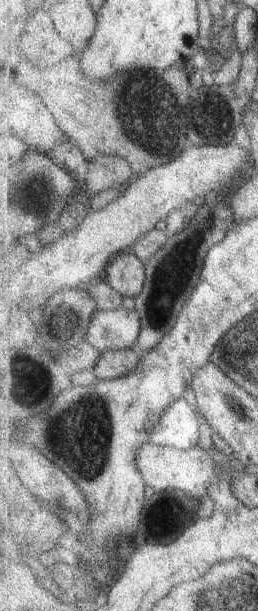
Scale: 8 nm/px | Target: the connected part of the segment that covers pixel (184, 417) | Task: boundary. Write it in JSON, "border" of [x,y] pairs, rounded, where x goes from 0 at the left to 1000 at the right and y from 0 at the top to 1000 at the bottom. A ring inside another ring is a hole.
{"border":[[[740,650],[682,655],[682,658],[636,674],[636,681],[620,684],[620,691],[581,700],[589,723],[597,723],[597,727],[620,727],[620,730],[667,730],[721,736],[779,730],[775,700],[783,700],[783,694],[775,694],[775,681],[767,681],[767,678],[775,678],[767,666]]]}

